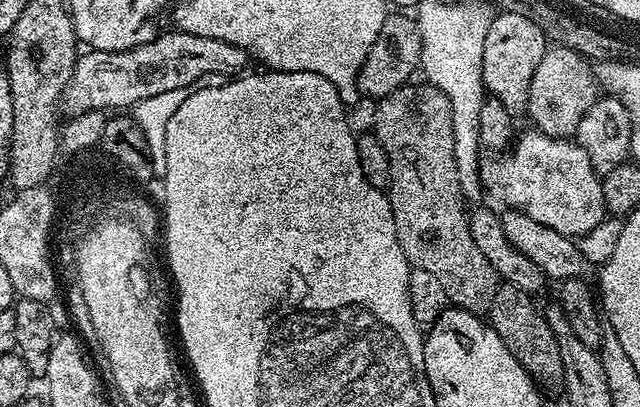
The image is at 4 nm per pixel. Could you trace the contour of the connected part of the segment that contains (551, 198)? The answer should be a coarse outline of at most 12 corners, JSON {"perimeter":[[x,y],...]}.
{"perimeter":[[528,129],[480,161],[508,211],[571,237],[606,217],[571,138]]}

